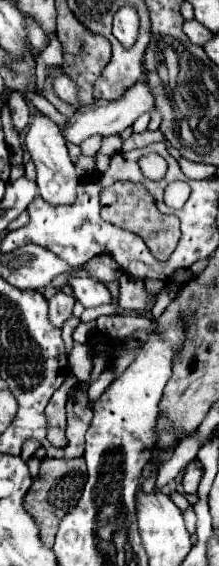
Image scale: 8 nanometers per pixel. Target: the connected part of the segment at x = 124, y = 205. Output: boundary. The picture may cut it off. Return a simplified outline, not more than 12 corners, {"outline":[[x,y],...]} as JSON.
{"outline":[[137,182],[101,192],[101,218],[139,234],[157,260],[181,238],[179,218],[159,212]]}

